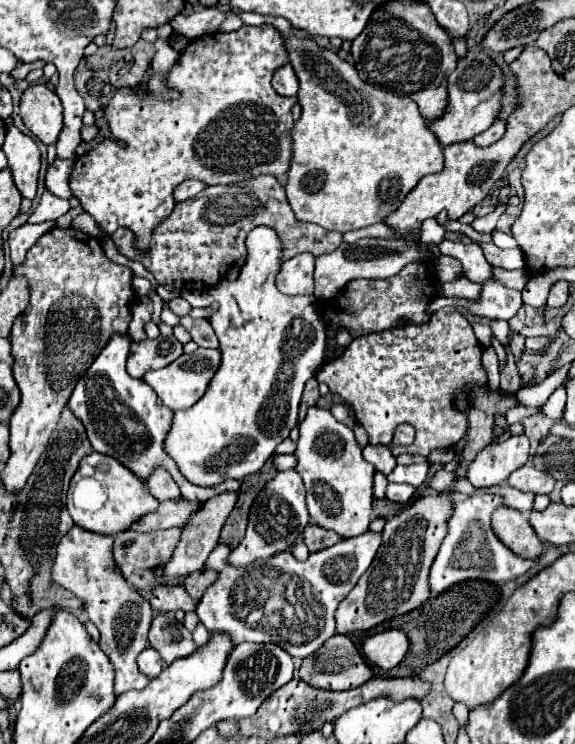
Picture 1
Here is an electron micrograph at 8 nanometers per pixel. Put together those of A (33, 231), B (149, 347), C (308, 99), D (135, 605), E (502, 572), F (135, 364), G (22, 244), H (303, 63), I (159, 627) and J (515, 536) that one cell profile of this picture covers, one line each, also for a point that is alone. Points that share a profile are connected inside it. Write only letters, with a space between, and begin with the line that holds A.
A G
B F
C H
D
E
I
J

